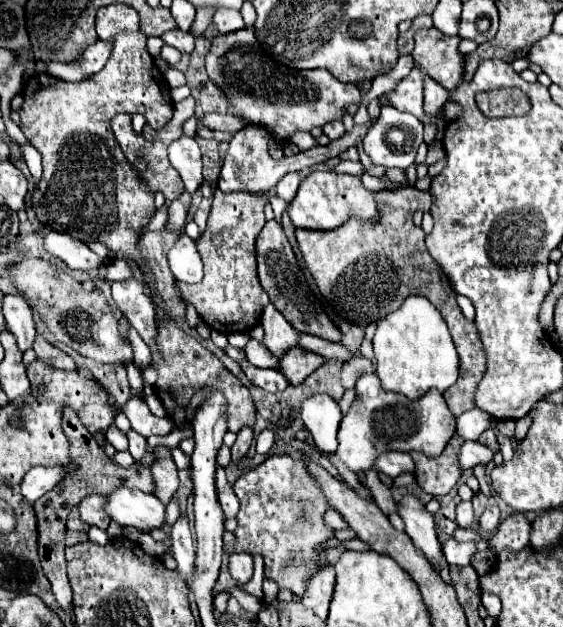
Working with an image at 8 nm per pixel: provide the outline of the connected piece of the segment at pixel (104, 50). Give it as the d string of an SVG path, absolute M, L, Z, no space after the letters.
M96 41L88 49L84 49L84 53L80 53L80 59L76 59L76 61L70 61L70 63L52 61L52 63L44 63L44 65L46 65L48 73L56 79L84 81L102 69L102 65L110 57L110 51L112 51L112 43Z

